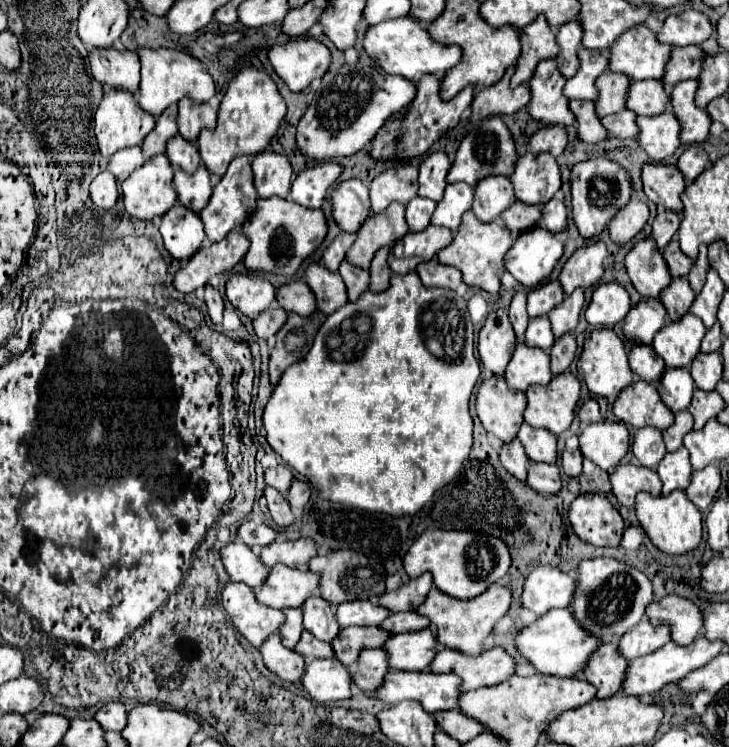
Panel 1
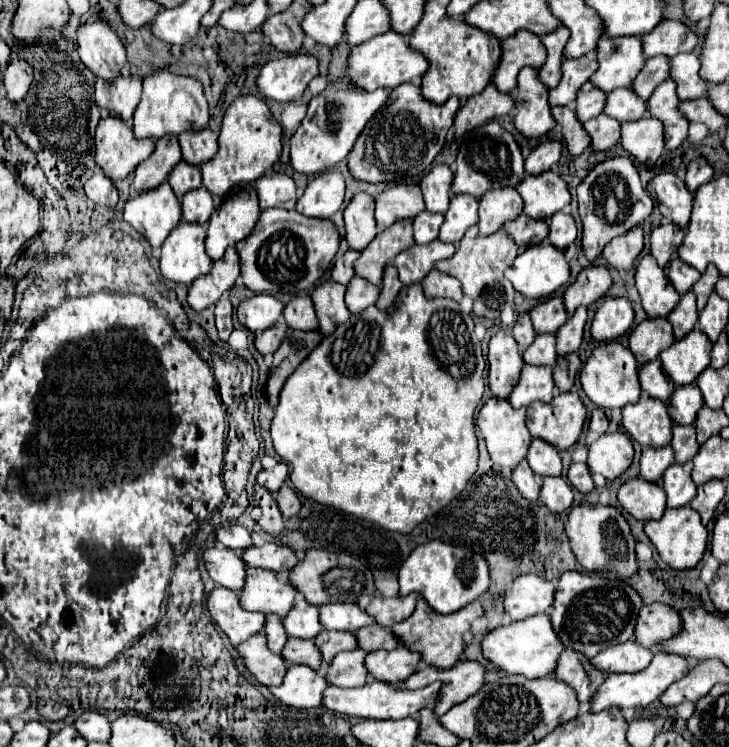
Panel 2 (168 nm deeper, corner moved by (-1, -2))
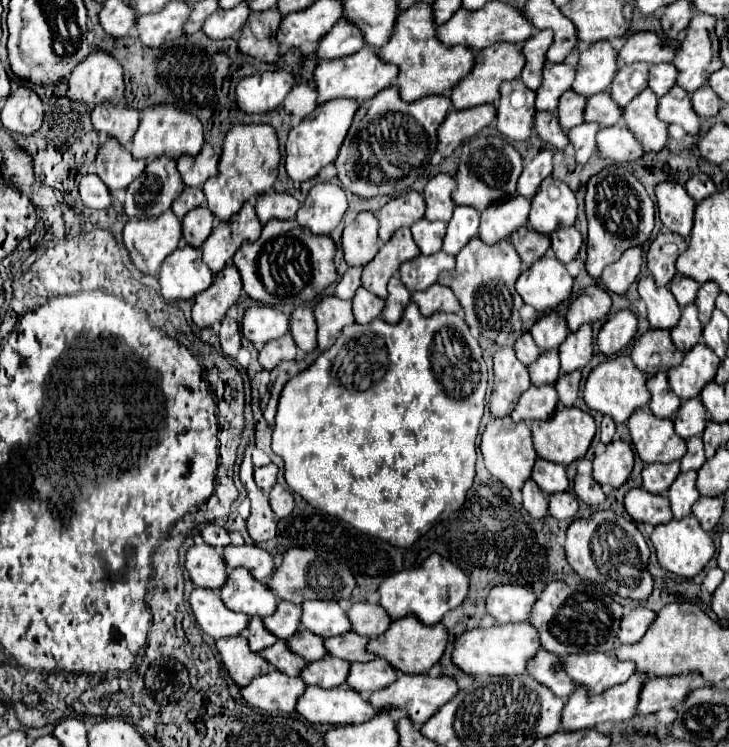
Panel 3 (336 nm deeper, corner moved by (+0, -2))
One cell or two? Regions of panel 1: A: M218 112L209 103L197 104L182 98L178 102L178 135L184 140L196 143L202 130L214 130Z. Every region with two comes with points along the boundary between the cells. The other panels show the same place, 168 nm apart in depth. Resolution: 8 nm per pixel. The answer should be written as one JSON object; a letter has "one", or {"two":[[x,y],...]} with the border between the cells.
{"A":"one"}

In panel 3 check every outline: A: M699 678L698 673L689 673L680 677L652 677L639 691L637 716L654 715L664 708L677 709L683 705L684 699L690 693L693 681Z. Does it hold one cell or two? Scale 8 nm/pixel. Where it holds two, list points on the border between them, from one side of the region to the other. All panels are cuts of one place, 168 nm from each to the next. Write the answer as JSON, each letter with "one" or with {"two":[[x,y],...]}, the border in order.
{"A":"one"}

